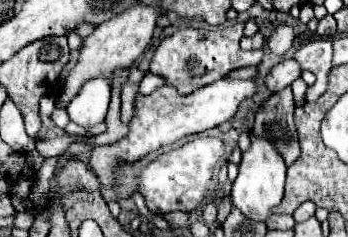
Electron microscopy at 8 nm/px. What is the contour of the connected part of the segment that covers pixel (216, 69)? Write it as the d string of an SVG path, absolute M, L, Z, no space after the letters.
M235 22L231 28L223 30L203 30L203 28L183 28L167 36L151 60L151 74L159 74L169 86L175 86L181 94L189 94L201 86L213 84L225 78L231 70L241 66L257 66L263 58L263 50L243 50L239 46L243 38L243 22Z

